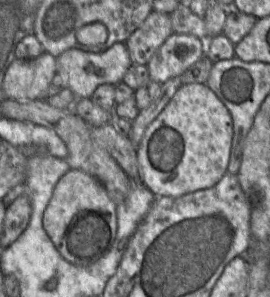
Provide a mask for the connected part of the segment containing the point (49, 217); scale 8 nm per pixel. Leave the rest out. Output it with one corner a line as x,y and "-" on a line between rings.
70,169
54,188
43,214
43,228
67,262
87,267
104,257
115,241
118,228
116,207
98,179
81,170

